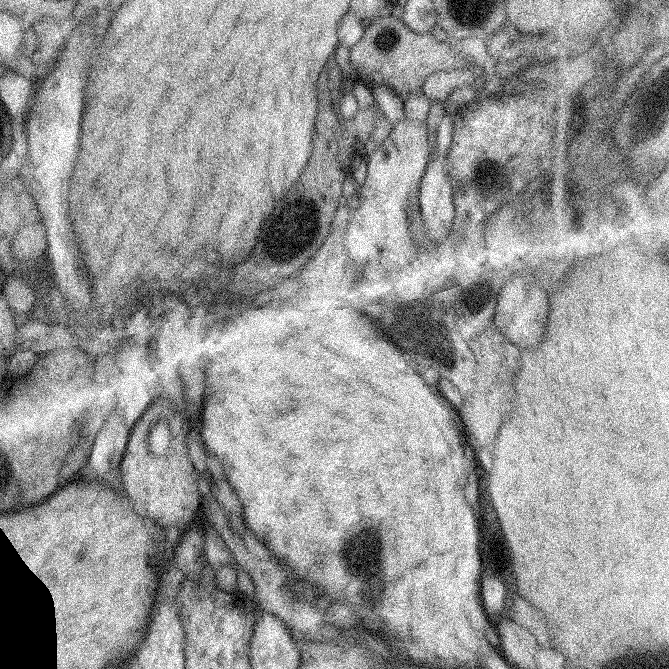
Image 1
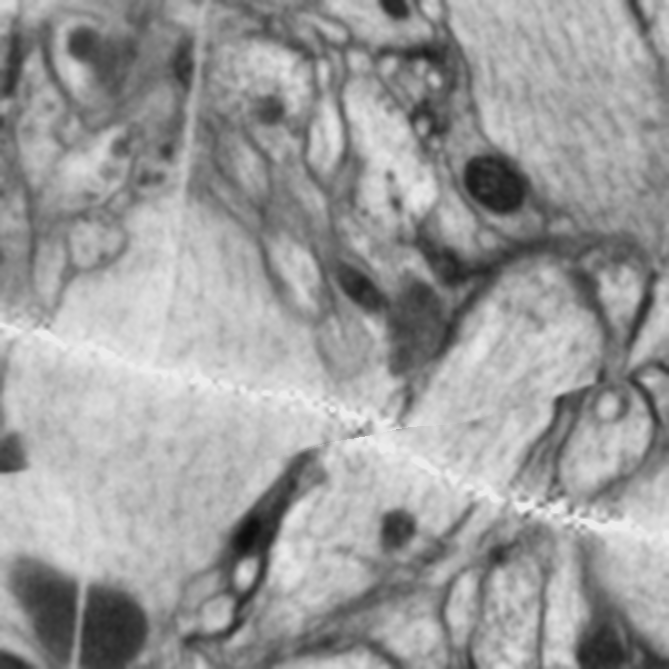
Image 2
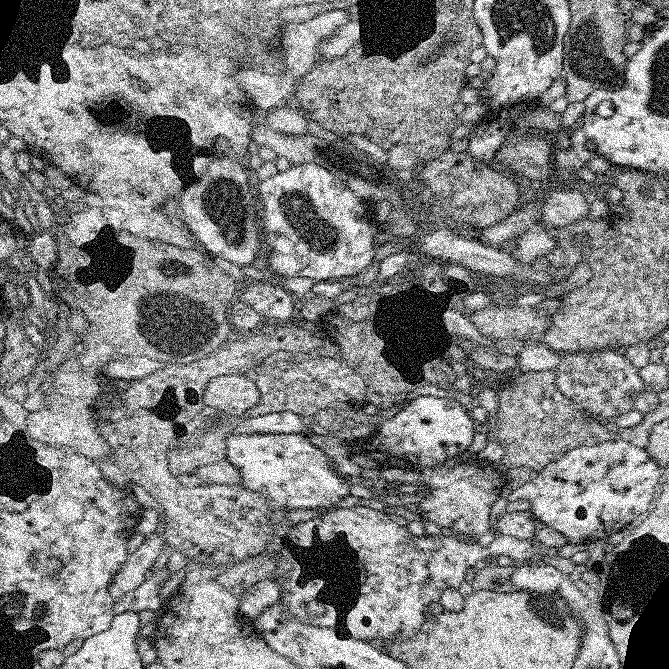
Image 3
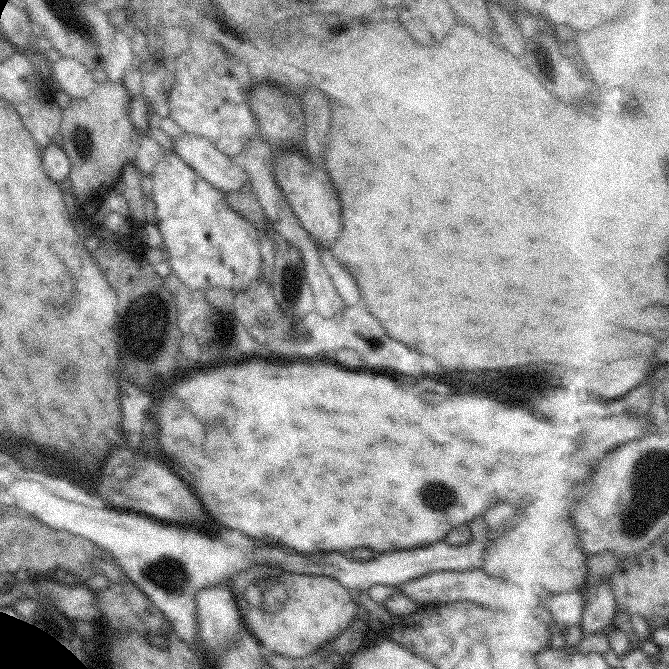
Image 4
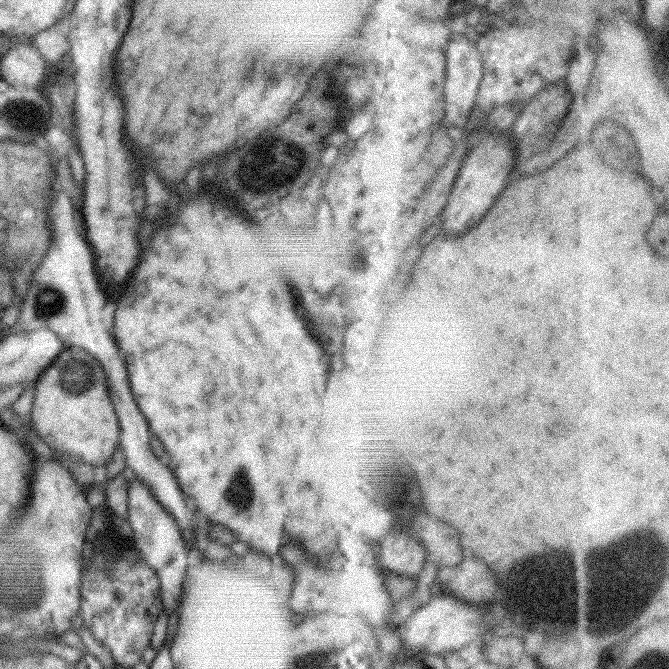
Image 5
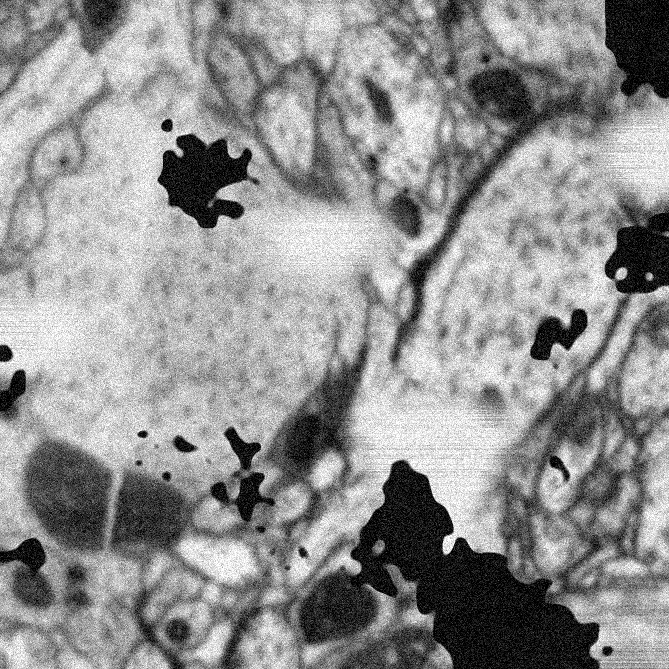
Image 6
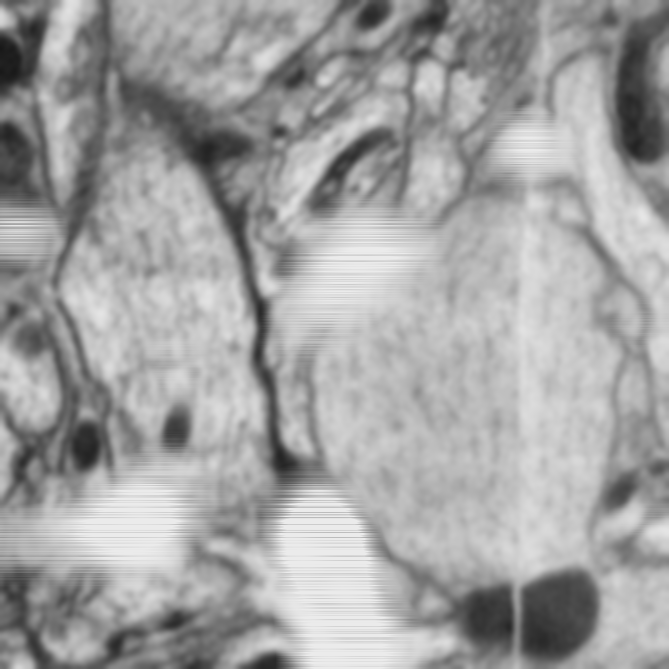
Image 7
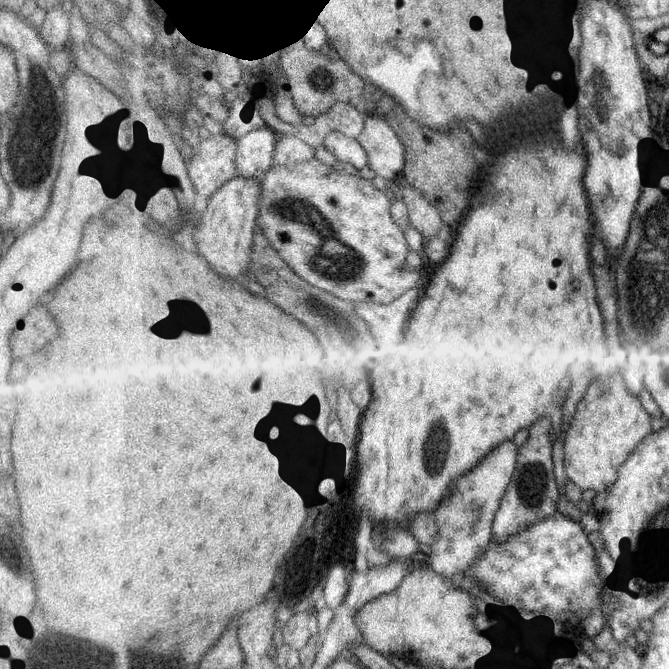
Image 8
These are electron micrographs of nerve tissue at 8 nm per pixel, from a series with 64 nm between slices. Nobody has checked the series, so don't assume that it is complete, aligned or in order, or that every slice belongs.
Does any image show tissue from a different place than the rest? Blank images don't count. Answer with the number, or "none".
3

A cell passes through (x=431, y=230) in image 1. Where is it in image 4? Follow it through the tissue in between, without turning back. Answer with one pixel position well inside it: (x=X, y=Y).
(x=226, y=174)

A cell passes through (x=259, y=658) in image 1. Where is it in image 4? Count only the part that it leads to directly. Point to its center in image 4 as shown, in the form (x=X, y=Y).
(x=446, y=587)

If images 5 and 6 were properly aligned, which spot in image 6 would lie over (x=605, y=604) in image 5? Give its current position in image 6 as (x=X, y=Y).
(x=85, y=527)

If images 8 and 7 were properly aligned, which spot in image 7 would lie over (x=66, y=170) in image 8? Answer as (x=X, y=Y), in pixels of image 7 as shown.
(x=609, y=142)

